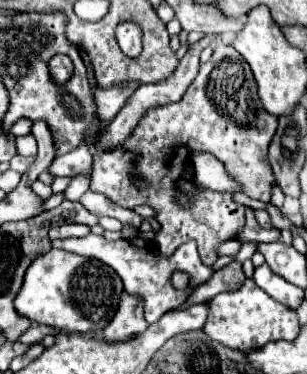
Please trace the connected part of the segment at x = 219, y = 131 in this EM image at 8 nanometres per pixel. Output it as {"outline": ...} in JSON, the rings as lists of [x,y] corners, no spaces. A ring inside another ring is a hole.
{"outline":[[[219,44],[219,46],[215,48],[215,54],[213,54],[213,58],[211,58],[209,62],[205,62],[205,64],[201,64],[201,68],[199,68],[199,74],[197,74],[197,78],[195,78],[195,80],[191,82],[191,86],[187,88],[187,92],[185,92],[185,96],[183,96],[183,98],[181,98],[181,100],[179,100],[177,104],[167,104],[167,106],[155,106],[155,108],[151,108],[149,112],[145,112],[145,114],[143,114],[143,118],[139,120],[139,124],[135,126],[135,130],[133,130],[133,134],[131,134],[131,136],[127,138],[127,142],[125,142],[123,146],[117,146],[115,150],[109,150],[109,152],[99,152],[99,148],[97,148],[97,136],[99,136],[99,134],[101,134],[101,132],[103,132],[105,128],[107,128],[107,122],[101,122],[101,120],[99,120],[99,124],[97,124],[97,132],[95,132],[95,136],[93,136],[93,140],[89,140],[89,142],[87,142],[87,144],[89,144],[89,152],[93,154],[93,180],[91,180],[91,190],[93,190],[93,192],[101,192],[101,194],[105,194],[107,198],[111,198],[111,200],[113,200],[115,204],[119,204],[119,206],[123,206],[123,208],[129,208],[129,206],[137,206],[137,204],[149,204],[149,206],[153,206],[153,208],[157,210],[157,216],[155,216],[155,218],[157,218],[157,222],[159,222],[161,226],[161,229],[159,230],[158,233],[156,233],[156,237],[155,237],[155,243],[157,244],[157,246],[159,246],[157,247],[157,249],[160,254],[165,254],[165,256],[171,256],[171,254],[175,252],[175,248],[179,248],[181,244],[185,244],[185,242],[189,242],[189,240],[195,240],[195,242],[197,242],[197,250],[199,250],[199,256],[201,256],[201,262],[203,262],[203,264],[207,264],[207,266],[213,266],[213,264],[215,264],[215,260],[217,260],[217,254],[215,254],[215,248],[217,248],[217,246],[219,246],[221,242],[225,242],[225,240],[233,240],[233,238],[237,236],[237,232],[239,232],[239,230],[243,228],[243,224],[245,224],[245,206],[243,206],[243,204],[237,204],[237,202],[233,200],[233,194],[235,194],[235,192],[215,192],[215,190],[209,190],[209,188],[203,188],[203,186],[197,186],[197,184],[195,184],[195,188],[197,188],[197,194],[189,194],[189,192],[183,192],[183,190],[181,190],[181,186],[179,186],[179,184],[181,184],[181,178],[183,178],[183,174],[185,174],[185,168],[187,168],[187,162],[191,160],[191,156],[193,156],[195,152],[209,152],[209,154],[213,154],[213,156],[215,156],[215,158],[217,158],[217,160],[219,160],[219,162],[221,162],[221,164],[225,166],[225,170],[227,170],[227,174],[229,174],[229,176],[231,176],[231,178],[233,178],[235,182],[239,182],[239,184],[241,184],[241,192],[243,192],[243,194],[247,194],[247,196],[251,196],[251,198],[255,198],[255,200],[261,200],[261,202],[269,202],[269,200],[271,200],[271,188],[273,188],[273,184],[275,184],[275,178],[273,178],[273,172],[271,172],[271,168],[269,168],[269,160],[267,160],[267,148],[269,148],[269,142],[271,142],[271,138],[273,138],[273,134],[275,134],[275,130],[277,130],[277,118],[275,118],[275,116],[269,116],[269,114],[267,114],[267,112],[265,112],[265,110],[261,108],[261,100],[257,100],[257,84],[255,84],[255,80],[253,80],[253,74],[249,72],[249,64],[245,64],[245,60],[241,60],[241,56],[239,56],[239,54],[235,52],[235,48],[231,48],[231,46],[225,46],[225,44]],[[139,180],[143,180],[143,182],[145,182],[145,186],[143,186],[141,190],[137,188],[137,182],[139,182]],[[181,192],[183,192],[183,194],[185,194],[185,196],[189,198],[189,206],[181,206],[181,204],[179,204],[179,200],[177,200],[177,196],[179,196]]]}

